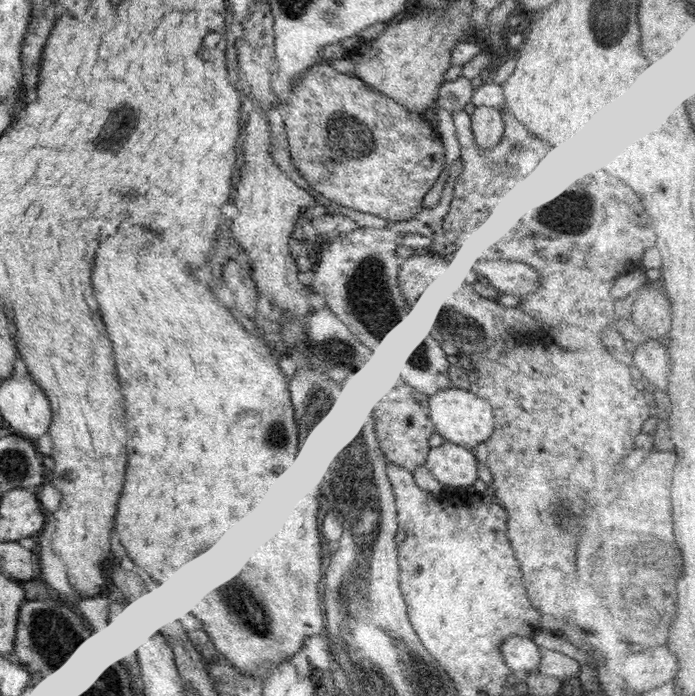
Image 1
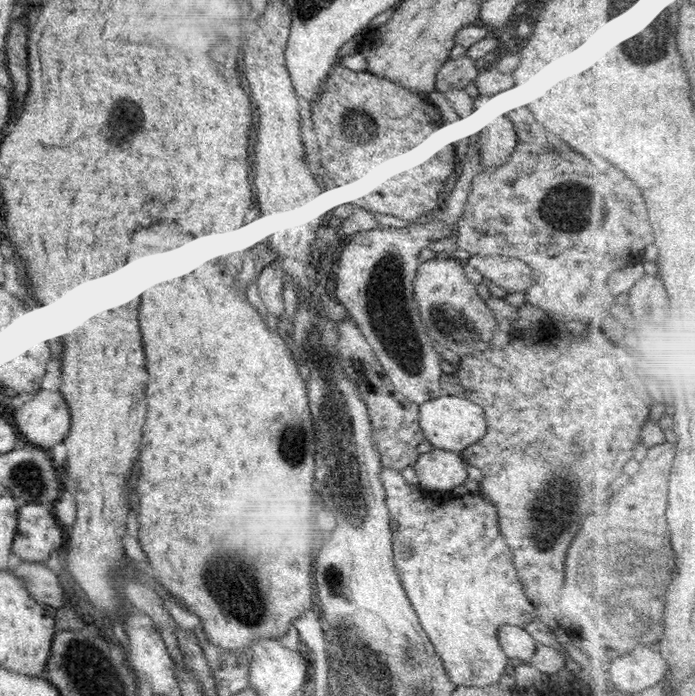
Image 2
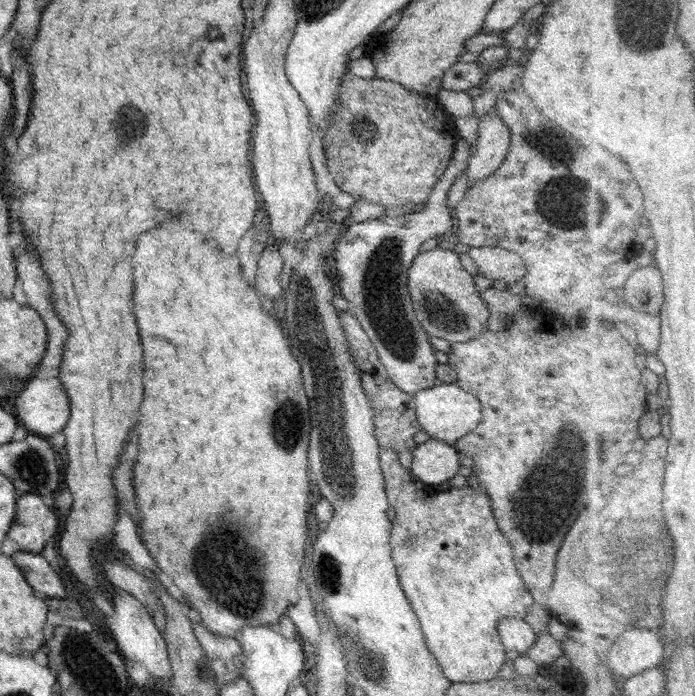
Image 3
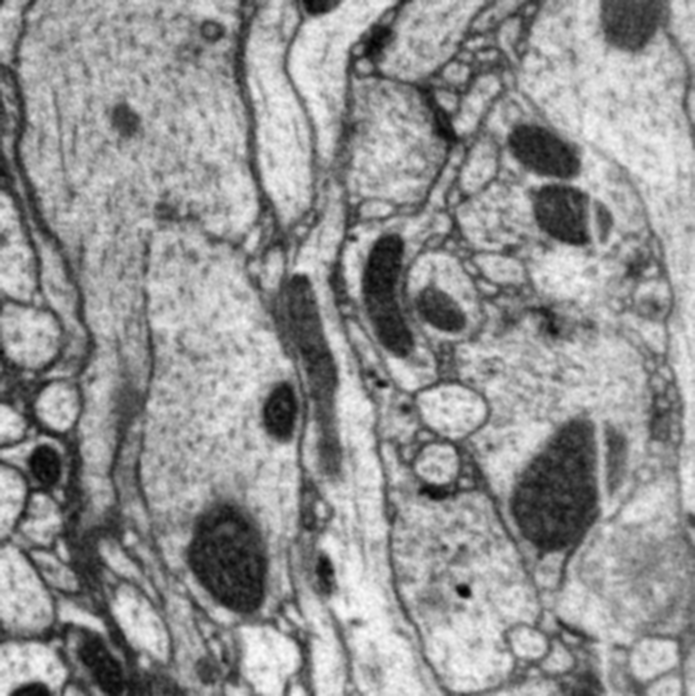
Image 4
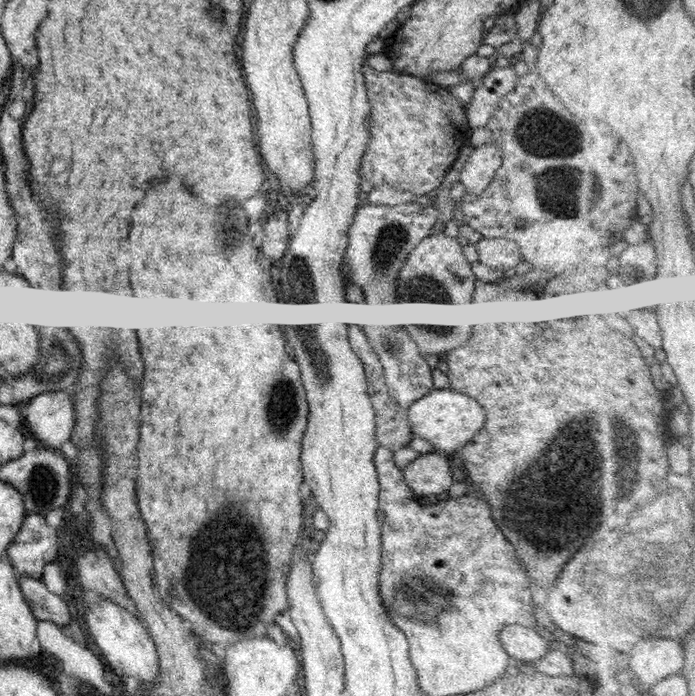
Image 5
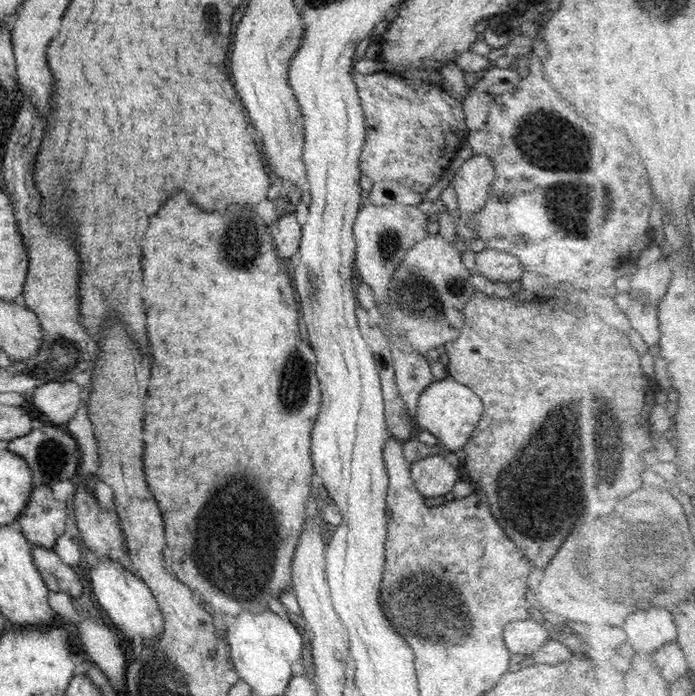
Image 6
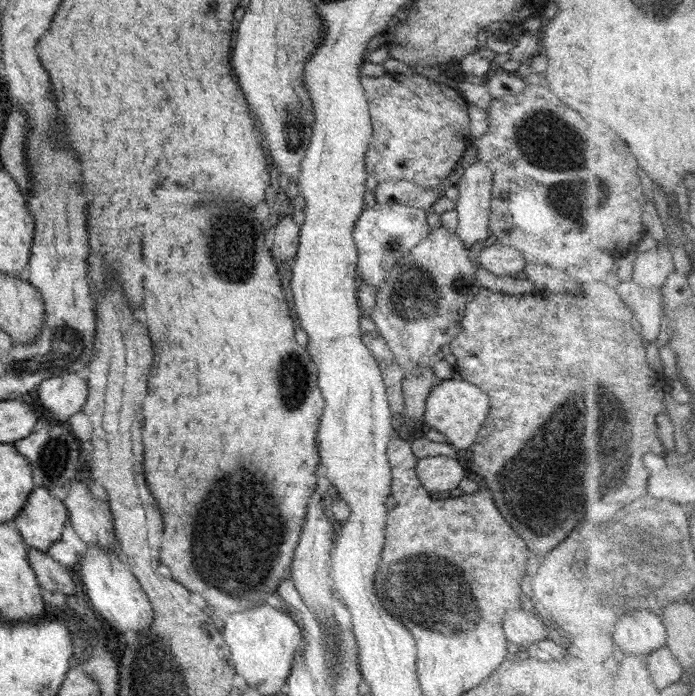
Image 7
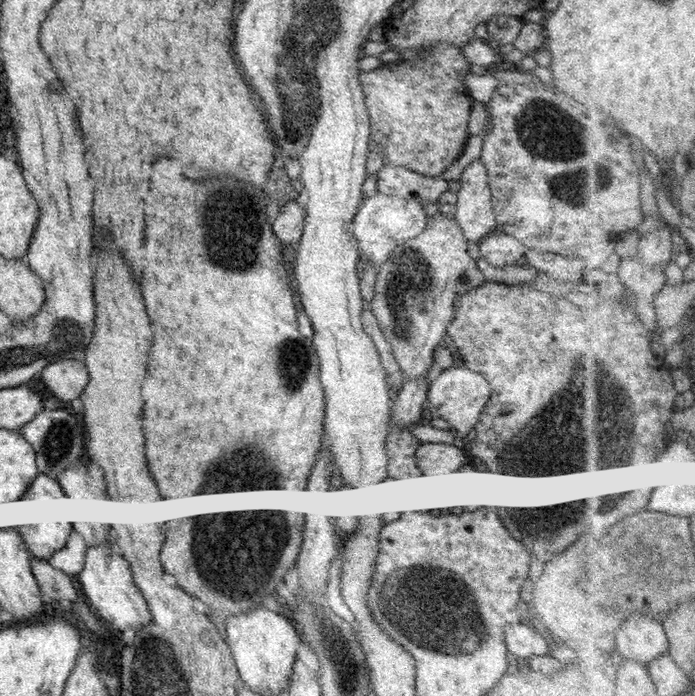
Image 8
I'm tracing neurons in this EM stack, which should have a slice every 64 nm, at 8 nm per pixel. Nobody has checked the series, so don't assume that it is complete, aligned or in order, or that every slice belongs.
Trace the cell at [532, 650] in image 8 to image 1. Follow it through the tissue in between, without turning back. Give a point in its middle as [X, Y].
[521, 653]

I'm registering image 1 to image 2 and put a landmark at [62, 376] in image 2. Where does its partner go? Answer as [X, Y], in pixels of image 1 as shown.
[28, 347]

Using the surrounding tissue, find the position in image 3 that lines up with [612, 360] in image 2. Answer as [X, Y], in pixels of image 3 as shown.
[608, 353]

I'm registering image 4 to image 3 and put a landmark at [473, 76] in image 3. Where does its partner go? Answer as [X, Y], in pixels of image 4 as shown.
[462, 76]

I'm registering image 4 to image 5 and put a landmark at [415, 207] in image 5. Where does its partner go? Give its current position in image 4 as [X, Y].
[410, 216]

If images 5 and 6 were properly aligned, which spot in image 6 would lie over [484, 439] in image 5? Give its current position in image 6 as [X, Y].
[480, 433]

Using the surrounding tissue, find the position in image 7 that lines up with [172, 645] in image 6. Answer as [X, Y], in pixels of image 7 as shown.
[166, 647]

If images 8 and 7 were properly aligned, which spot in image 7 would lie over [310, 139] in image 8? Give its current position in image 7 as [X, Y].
[311, 147]

